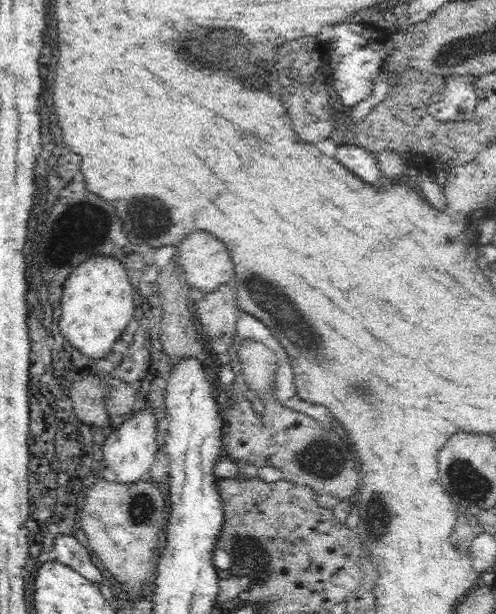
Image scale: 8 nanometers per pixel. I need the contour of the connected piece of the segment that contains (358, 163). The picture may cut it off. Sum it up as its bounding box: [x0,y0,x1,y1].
[336,142,380,182]

